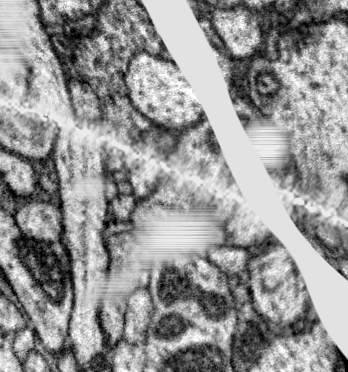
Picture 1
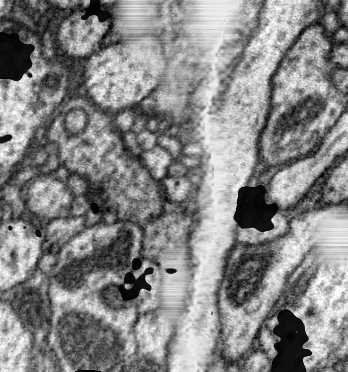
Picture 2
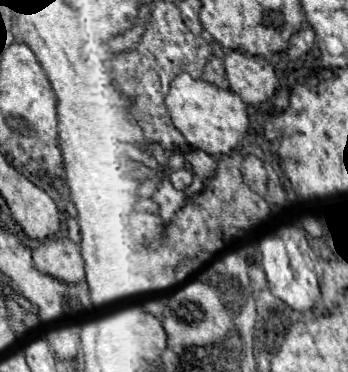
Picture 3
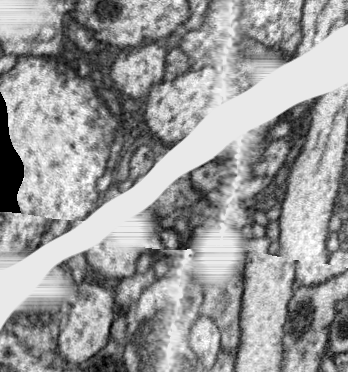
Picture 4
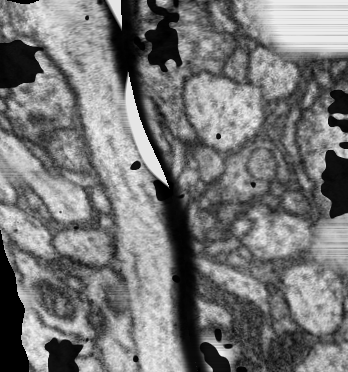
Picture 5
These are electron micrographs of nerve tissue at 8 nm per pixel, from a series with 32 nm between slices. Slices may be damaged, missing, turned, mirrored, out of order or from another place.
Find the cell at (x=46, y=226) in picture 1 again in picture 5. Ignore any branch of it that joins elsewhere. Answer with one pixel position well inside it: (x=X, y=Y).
(x=90, y=245)

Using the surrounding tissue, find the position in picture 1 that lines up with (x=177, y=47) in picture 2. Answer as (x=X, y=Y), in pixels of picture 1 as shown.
(x=116, y=63)

